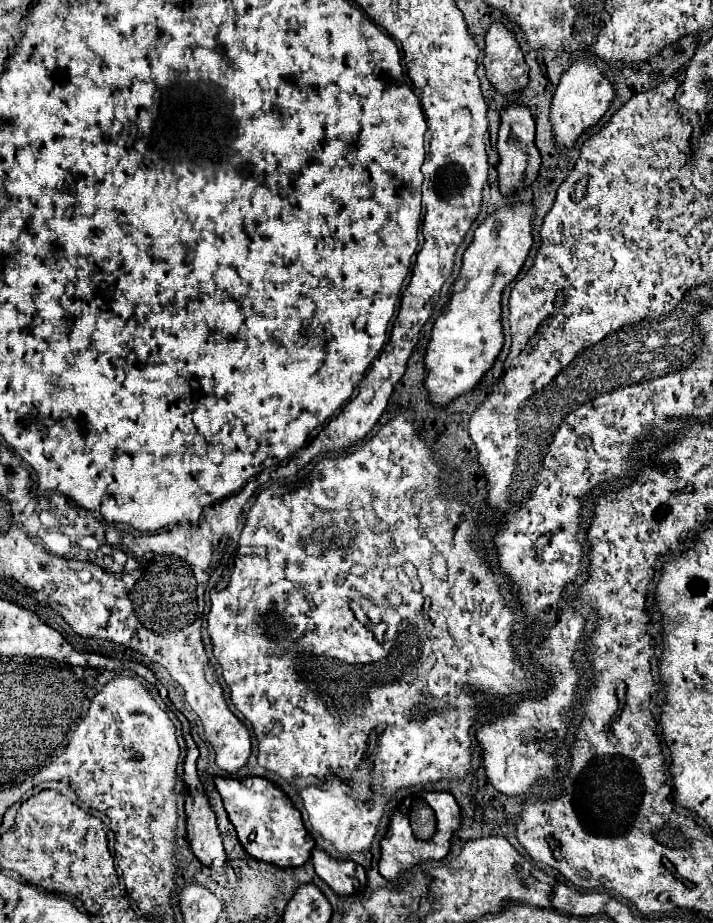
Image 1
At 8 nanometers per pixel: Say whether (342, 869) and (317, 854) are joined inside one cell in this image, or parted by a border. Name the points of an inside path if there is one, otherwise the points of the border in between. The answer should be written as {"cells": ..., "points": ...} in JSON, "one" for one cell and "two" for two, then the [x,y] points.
{"cells":"one","points":[[329,866]]}

